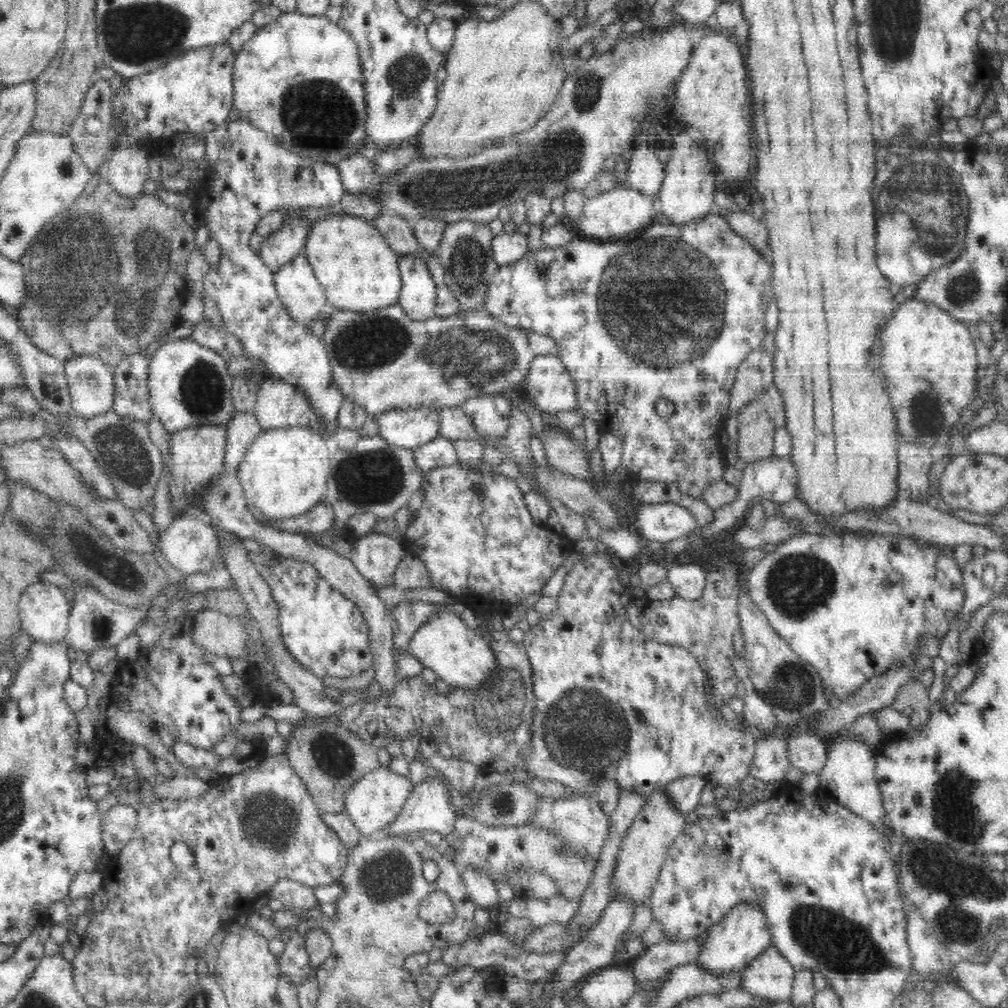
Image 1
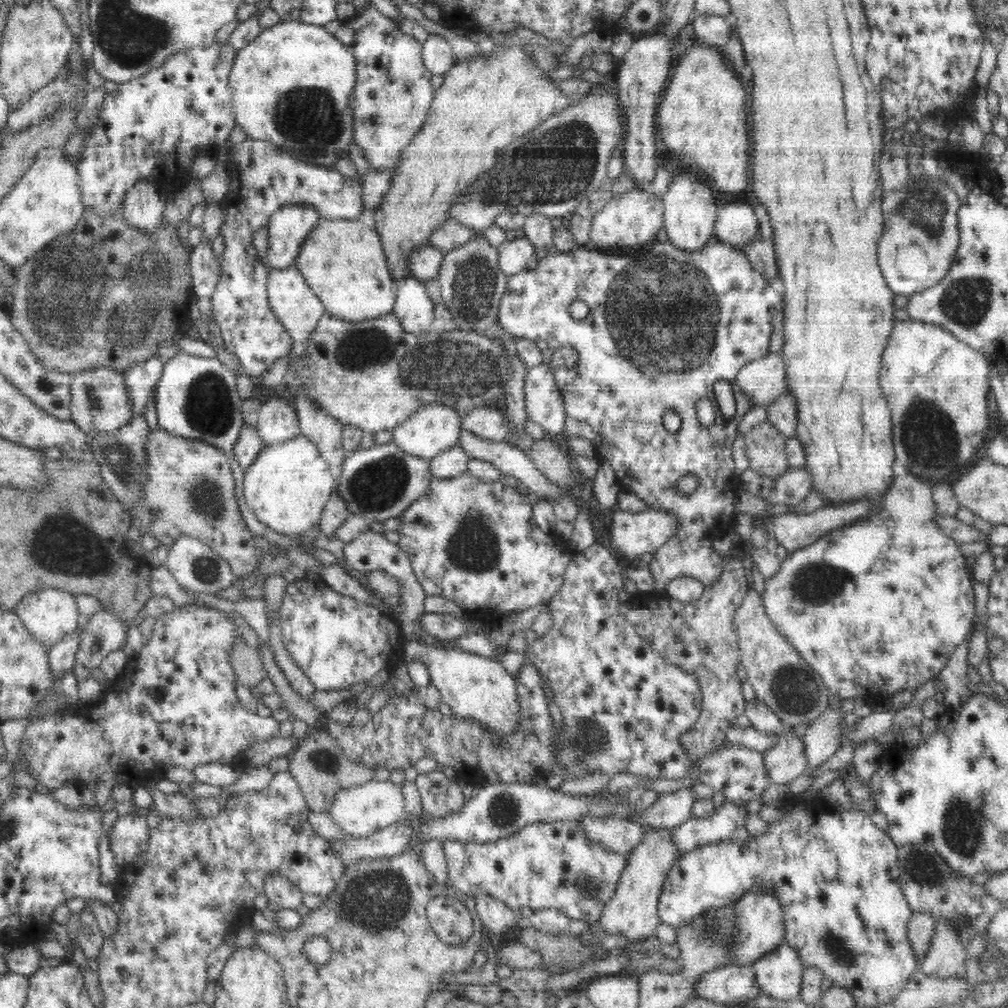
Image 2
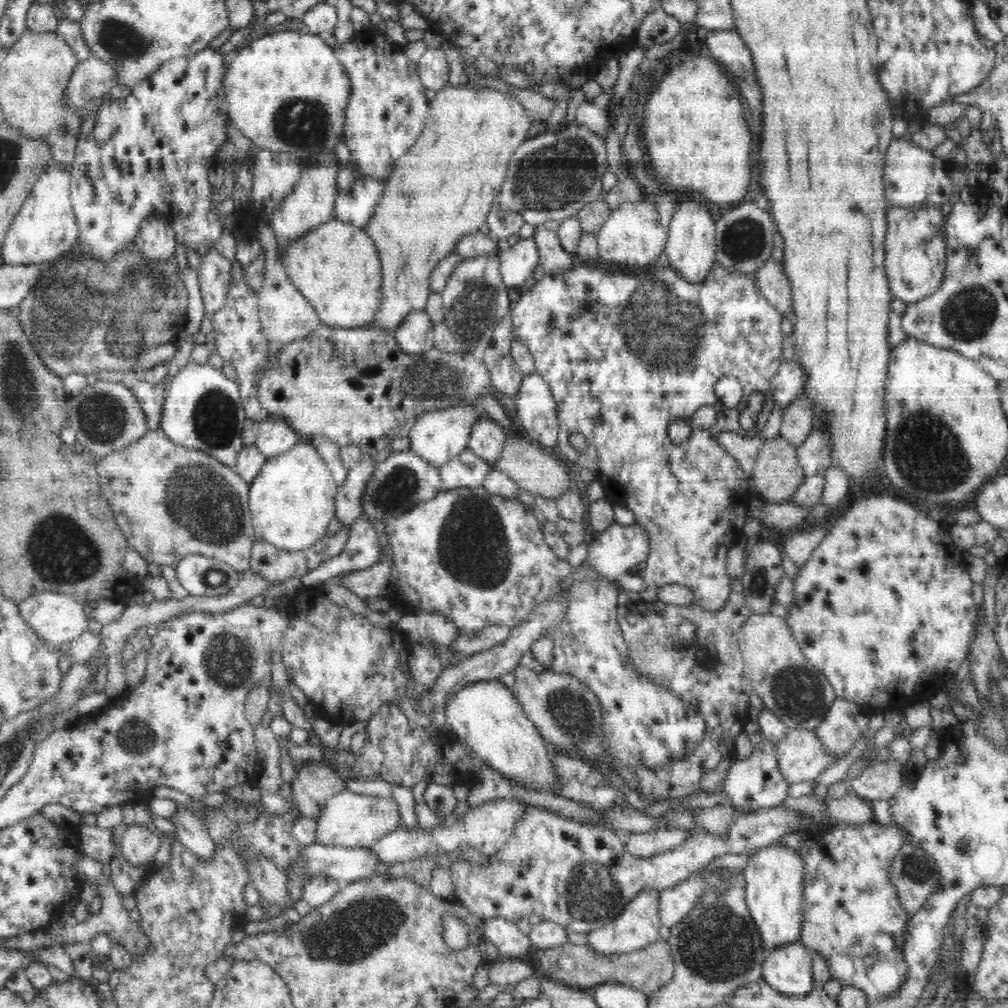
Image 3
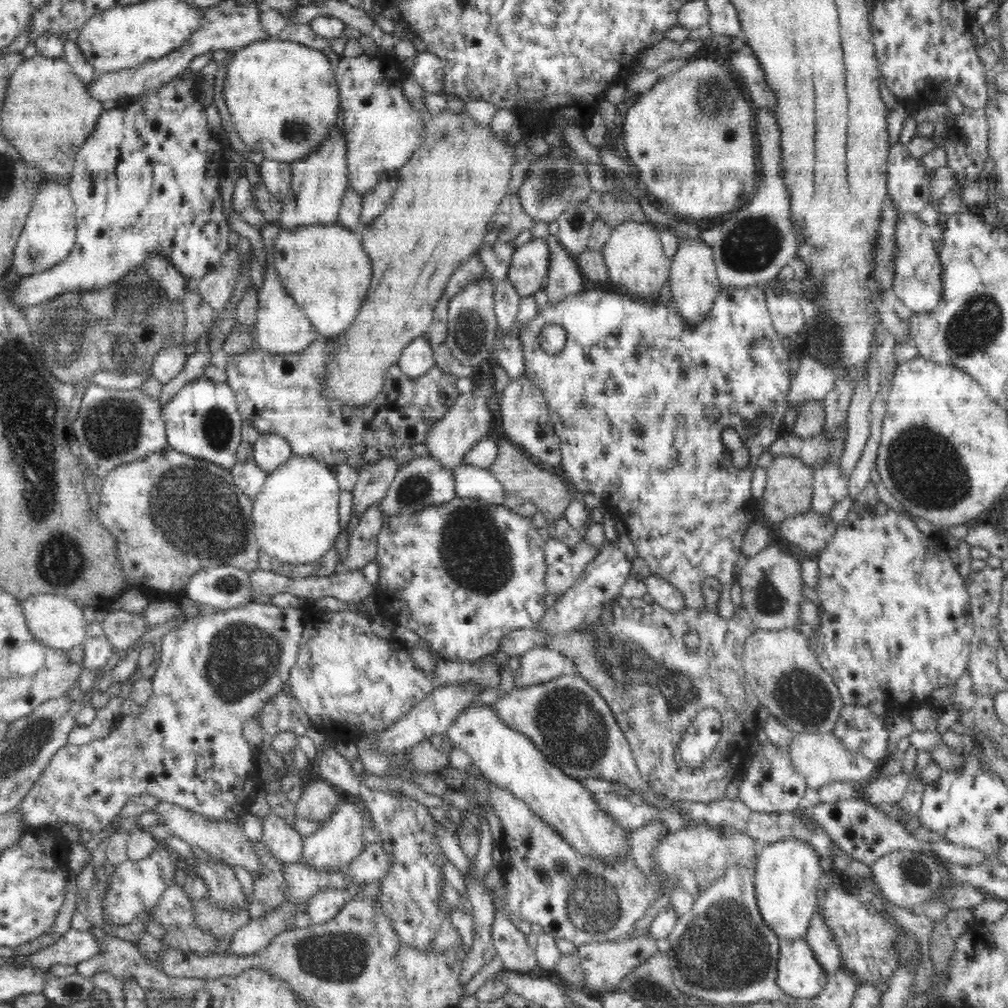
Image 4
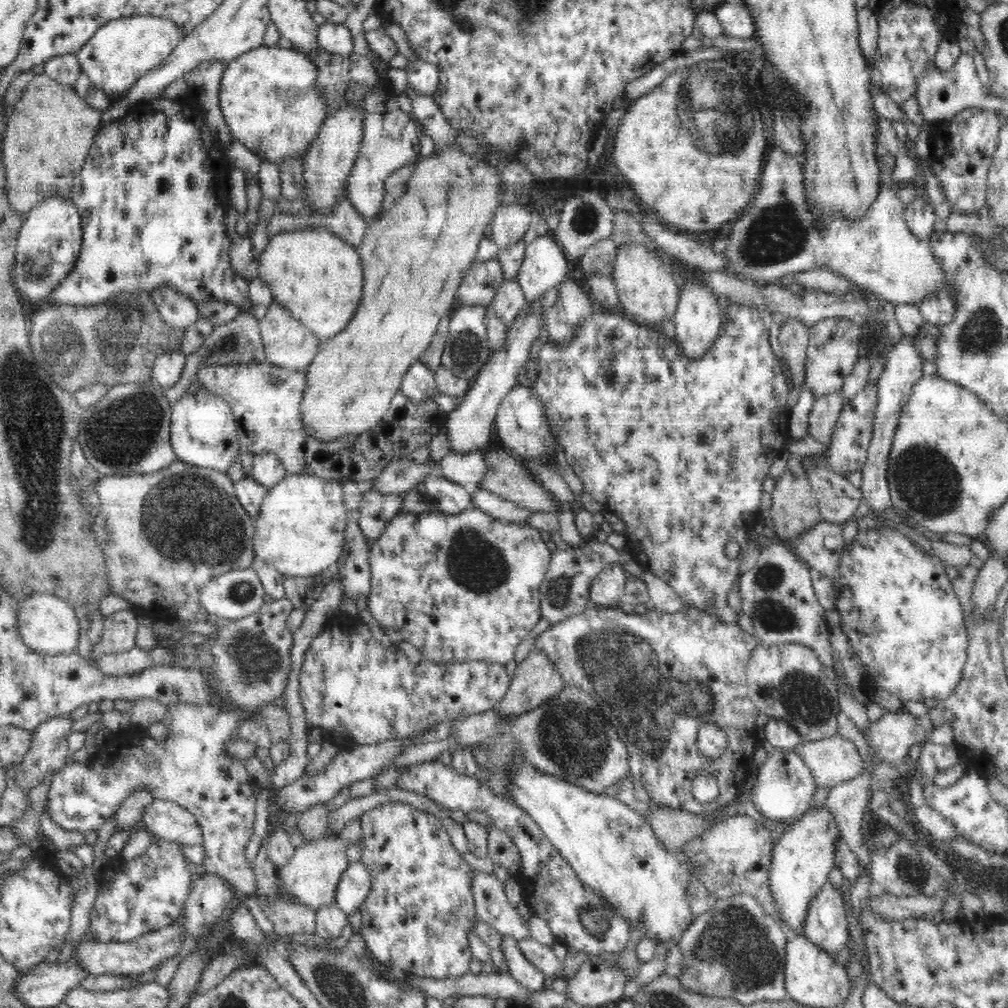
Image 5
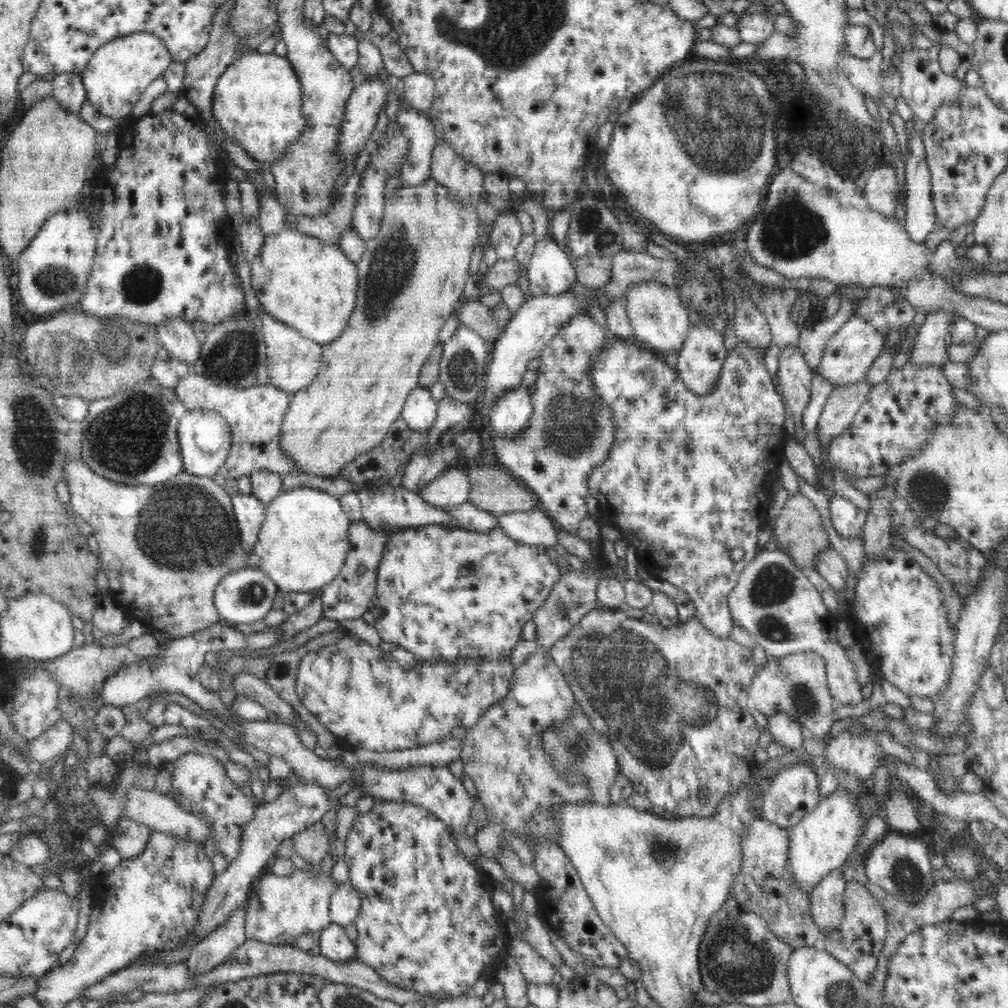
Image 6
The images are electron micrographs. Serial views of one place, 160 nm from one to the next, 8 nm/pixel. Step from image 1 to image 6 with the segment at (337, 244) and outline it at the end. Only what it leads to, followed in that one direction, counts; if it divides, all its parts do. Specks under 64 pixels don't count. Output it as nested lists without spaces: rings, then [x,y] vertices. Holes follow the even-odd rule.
[[[285,226],[280,232],[275,235],[268,236],[265,238],[264,246],[262,246],[261,252],[253,259],[251,266],[251,279],[254,294],[260,304],[263,306],[265,314],[268,314],[274,319],[292,326],[296,331],[302,333],[302,336],[313,340],[321,345],[327,345],[331,343],[335,338],[338,338],[339,334],[342,334],[343,330],[346,330],[348,326],[348,320],[352,316],[356,304],[356,292],[358,290],[358,269],[356,263],[352,262],[346,257],[346,254],[334,244],[326,244],[323,240],[320,240],[314,236],[305,235],[304,233],[298,232],[292,226]]]

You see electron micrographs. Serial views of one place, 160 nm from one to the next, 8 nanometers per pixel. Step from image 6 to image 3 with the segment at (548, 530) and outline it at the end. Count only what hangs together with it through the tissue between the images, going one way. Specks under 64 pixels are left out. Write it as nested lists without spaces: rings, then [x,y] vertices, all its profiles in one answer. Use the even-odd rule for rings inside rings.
[[[465,448],[458,456],[439,466],[439,475],[444,489],[482,487],[489,470],[484,459]]]

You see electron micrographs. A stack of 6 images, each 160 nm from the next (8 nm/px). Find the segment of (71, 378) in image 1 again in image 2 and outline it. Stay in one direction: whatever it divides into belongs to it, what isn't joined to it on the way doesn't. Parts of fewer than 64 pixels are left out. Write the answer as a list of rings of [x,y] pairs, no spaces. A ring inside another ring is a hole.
[[[96,367],[73,373],[70,420],[88,436],[96,433],[111,433],[118,427],[127,426],[127,422],[134,416],[132,410],[134,405],[125,386],[123,371]]]

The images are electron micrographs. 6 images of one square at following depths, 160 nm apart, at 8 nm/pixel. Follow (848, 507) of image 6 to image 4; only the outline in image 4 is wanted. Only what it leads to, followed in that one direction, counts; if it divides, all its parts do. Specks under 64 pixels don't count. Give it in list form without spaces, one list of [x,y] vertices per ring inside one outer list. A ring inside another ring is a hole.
[[[838,464],[824,465],[814,471],[811,510],[828,513],[836,502],[848,497],[848,480],[850,475],[842,474]]]

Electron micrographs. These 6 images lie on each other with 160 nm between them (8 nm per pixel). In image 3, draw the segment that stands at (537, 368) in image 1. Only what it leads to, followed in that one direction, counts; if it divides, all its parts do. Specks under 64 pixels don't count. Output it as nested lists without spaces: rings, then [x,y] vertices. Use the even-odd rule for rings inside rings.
[[[534,371],[522,377],[520,386],[520,391],[514,399],[520,426],[524,428],[525,434],[528,434],[532,440],[536,440],[542,448],[551,450],[558,442],[559,428],[556,403],[554,402],[548,383],[544,382],[544,378]]]

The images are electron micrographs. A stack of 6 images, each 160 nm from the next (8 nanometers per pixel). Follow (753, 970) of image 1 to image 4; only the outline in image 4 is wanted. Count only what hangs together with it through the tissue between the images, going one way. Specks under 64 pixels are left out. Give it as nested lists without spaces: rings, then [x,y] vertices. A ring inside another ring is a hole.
[[[805,938],[780,942],[776,984],[788,996],[812,998],[826,986],[828,976]]]

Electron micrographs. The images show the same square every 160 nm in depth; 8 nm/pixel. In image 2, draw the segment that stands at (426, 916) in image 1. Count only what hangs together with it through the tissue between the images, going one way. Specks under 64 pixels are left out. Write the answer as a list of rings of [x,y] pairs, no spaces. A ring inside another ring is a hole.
[[[438,895],[428,901],[425,913],[434,932],[450,945],[464,942],[473,931],[471,912],[463,902]]]

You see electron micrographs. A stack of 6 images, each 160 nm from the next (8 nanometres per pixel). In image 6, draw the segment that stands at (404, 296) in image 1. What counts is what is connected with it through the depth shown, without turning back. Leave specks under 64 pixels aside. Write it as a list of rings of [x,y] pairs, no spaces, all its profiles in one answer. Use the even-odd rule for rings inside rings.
[[[419,382],[406,398],[401,410],[401,416],[410,429],[426,434],[435,423],[438,413],[437,400],[432,397],[429,388],[424,388]]]

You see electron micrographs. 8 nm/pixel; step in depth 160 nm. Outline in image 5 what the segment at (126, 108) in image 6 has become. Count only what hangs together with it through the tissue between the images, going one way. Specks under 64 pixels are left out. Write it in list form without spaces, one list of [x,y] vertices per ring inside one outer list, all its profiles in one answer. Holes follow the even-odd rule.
[[[140,15],[129,16],[128,18],[119,18],[109,20],[76,51],[81,70],[90,77],[92,83],[104,90],[106,96],[115,102],[125,97],[125,92],[131,89],[136,80],[144,76],[146,72],[158,66],[171,52],[178,46],[178,43],[184,38],[180,27],[172,19],[164,16]]]

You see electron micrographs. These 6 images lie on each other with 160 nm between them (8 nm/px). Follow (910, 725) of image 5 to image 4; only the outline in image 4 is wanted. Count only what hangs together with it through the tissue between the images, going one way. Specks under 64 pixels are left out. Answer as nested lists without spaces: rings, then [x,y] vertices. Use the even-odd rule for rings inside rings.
[[[844,705],[840,711],[840,718],[832,732],[848,750],[864,755],[875,763],[884,764],[890,759],[888,752],[888,727],[884,719],[874,713],[869,713],[868,708],[862,705]]]

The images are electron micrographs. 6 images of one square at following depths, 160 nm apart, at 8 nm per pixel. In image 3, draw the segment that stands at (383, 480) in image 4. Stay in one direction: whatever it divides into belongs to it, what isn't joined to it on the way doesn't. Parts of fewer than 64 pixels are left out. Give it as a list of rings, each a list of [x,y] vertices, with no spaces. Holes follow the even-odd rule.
[[[363,455],[352,468],[349,468],[346,480],[342,486],[337,488],[337,495],[335,496],[336,520],[349,526],[360,516],[363,516],[361,498],[376,465],[377,462],[374,459],[368,455]]]

